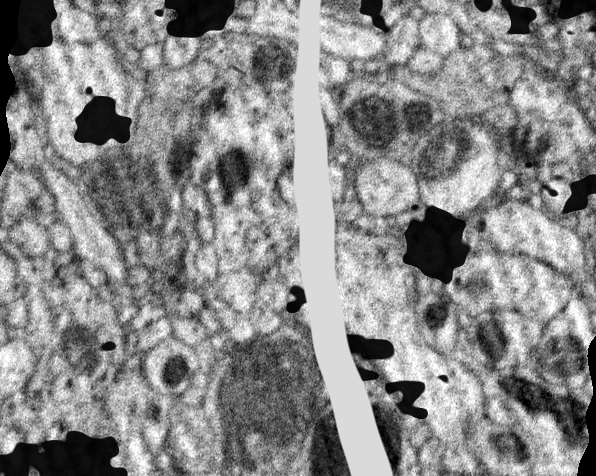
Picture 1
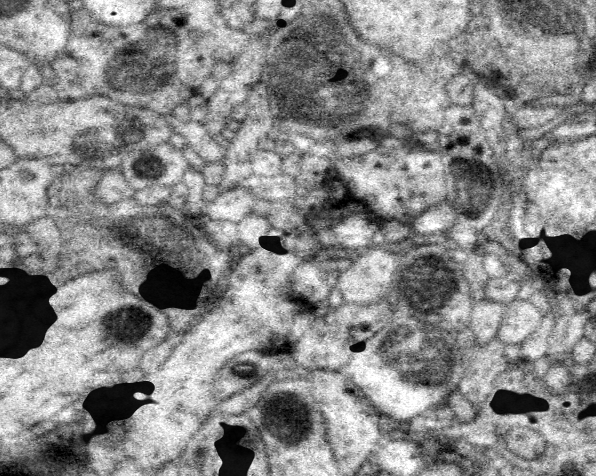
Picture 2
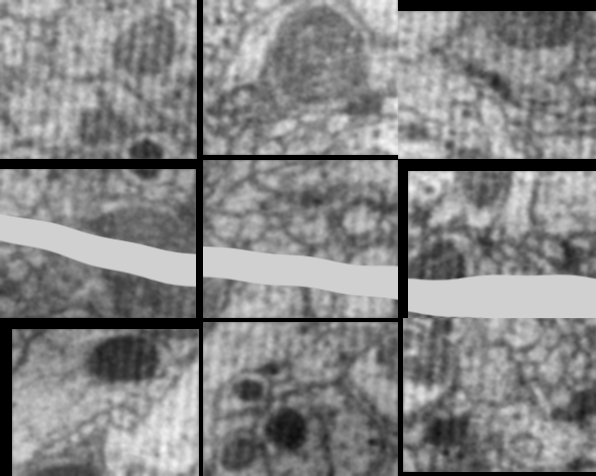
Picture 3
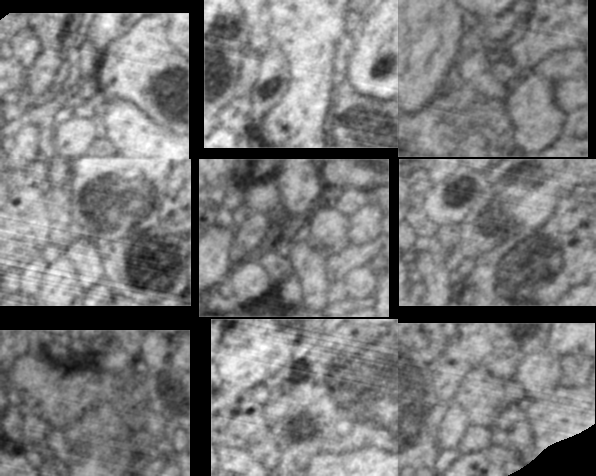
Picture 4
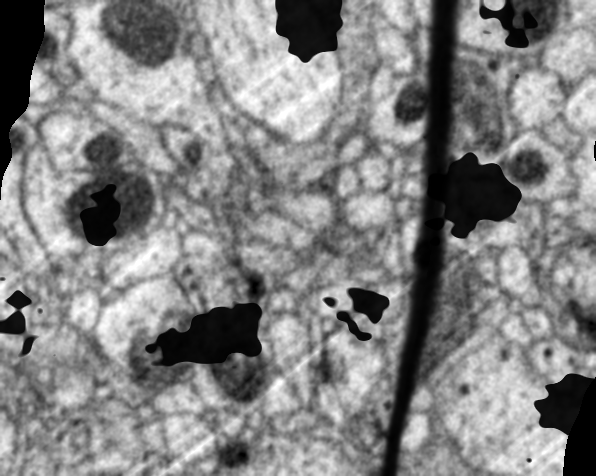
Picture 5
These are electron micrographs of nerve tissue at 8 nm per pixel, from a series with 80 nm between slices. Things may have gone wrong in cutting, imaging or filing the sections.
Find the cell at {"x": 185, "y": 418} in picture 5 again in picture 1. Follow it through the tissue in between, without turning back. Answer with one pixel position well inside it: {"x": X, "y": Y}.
{"x": 440, "y": 33}

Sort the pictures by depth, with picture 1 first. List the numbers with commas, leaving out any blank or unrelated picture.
1, 3, 2, 4, 5

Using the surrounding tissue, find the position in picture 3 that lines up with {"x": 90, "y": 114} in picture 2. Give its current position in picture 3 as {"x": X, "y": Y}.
{"x": 90, "y": 95}

